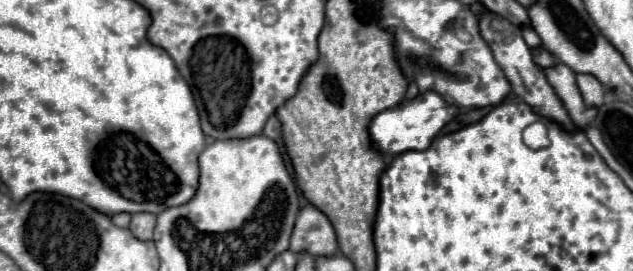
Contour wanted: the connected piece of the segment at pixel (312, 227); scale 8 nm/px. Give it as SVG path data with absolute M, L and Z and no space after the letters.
M305 205L299 211L293 235L291 251L295 255L333 255L337 253L337 237L331 221L313 205Z

